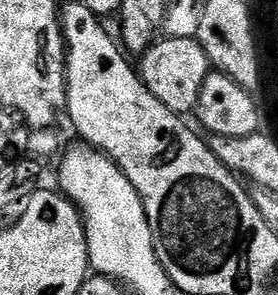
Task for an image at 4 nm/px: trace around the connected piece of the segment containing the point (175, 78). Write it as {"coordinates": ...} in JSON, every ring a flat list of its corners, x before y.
{"coordinates":[[159,37,158,41,141,55,136,69,142,75,142,83,172,112,190,116,197,111,200,100,200,88,204,88,204,80,212,72,212,67,204,48,198,43,197,37,174,38]]}

